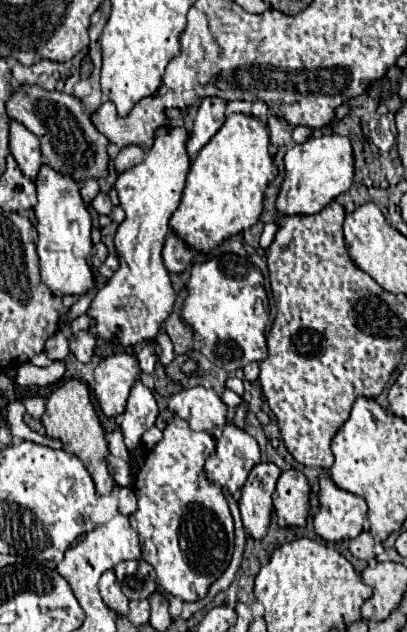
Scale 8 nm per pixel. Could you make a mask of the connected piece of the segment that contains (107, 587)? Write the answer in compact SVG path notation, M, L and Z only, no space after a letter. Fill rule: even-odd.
M109 570L109 572L105 572L101 576L99 590L101 590L101 598L107 604L107 608L111 608L113 612L117 612L117 616L127 616L129 614L129 600L121 592L119 582L117 582L113 570Z

